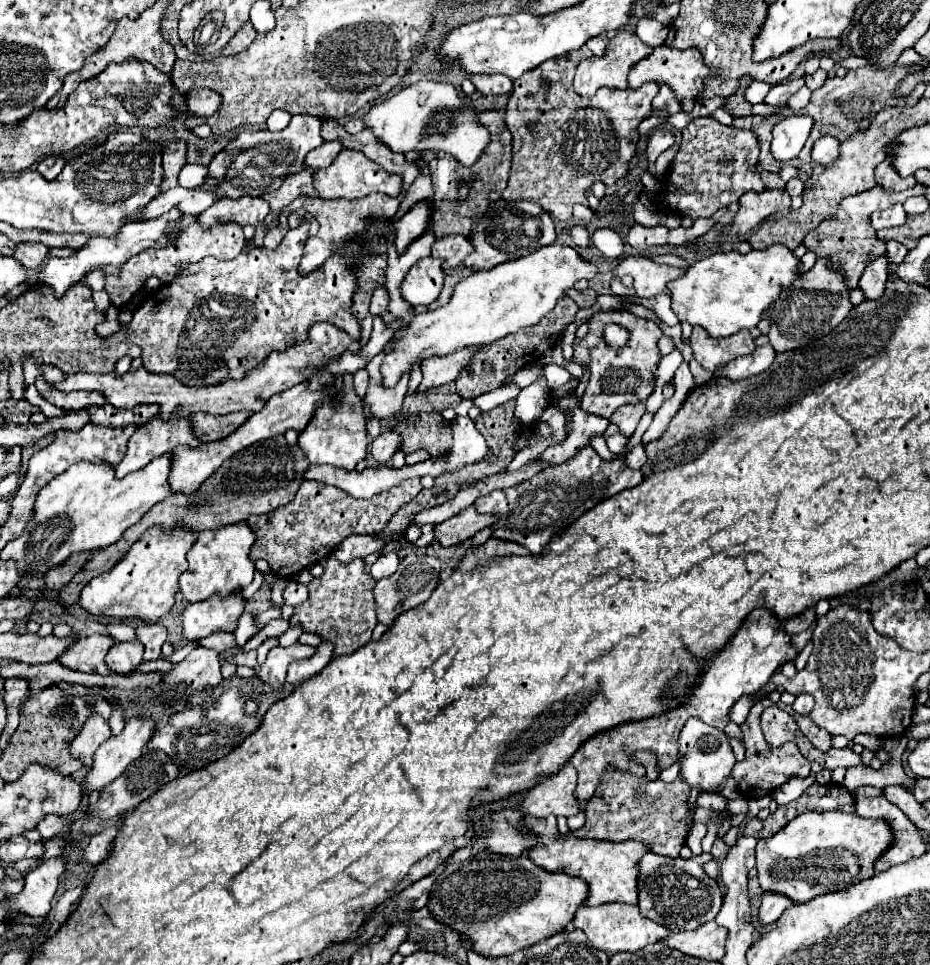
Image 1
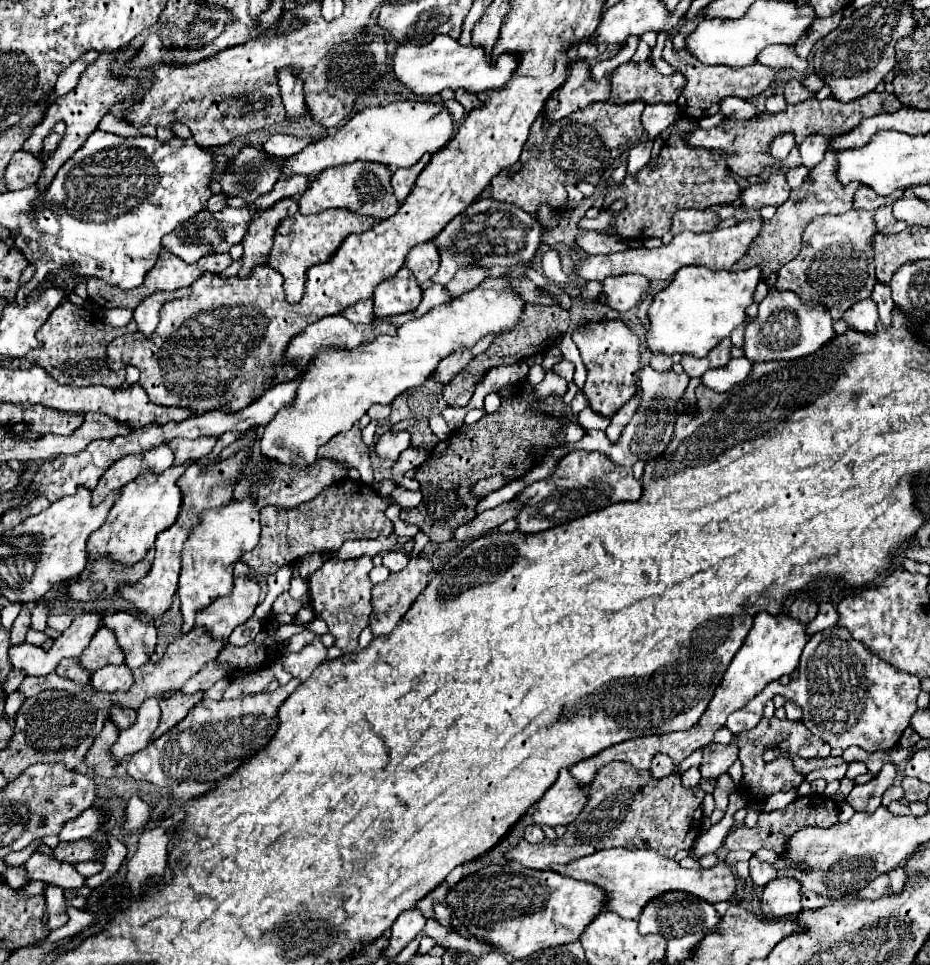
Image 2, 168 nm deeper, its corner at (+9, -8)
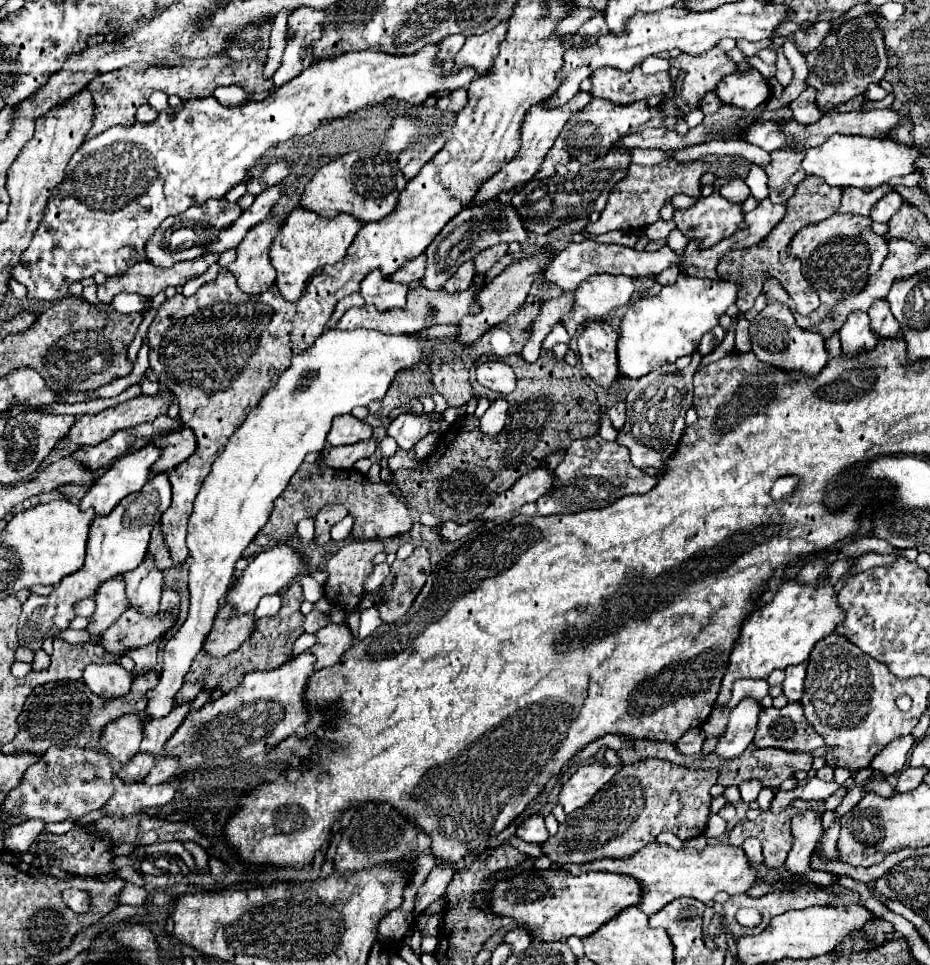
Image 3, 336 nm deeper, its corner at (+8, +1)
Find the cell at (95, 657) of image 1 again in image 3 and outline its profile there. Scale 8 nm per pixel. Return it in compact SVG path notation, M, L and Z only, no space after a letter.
M129 608L115 624L111 624L111 628L107 628L107 632L101 634L101 646L119 658L129 648L147 646L165 636L175 620L177 618L171 612L145 616L139 608Z

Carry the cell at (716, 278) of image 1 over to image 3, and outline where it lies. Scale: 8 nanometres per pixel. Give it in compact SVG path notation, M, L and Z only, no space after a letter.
M679 274L677 284L663 286L655 296L639 298L629 304L621 318L617 340L619 380L641 378L663 364L673 364L681 356L691 356L705 332L719 324L719 316L735 304L739 286L731 282L715 282Z

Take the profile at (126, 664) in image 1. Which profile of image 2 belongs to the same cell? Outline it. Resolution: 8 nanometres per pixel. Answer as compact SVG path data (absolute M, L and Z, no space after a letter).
M126 663L120 665L104 665L98 671L92 673L90 679L92 687L98 691L106 691L106 693L114 693L118 689L130 689L132 681L132 671Z

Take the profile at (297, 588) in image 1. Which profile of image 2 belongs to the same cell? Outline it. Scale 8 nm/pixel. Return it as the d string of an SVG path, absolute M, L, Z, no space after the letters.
M296 577L296 579L292 579L290 595L292 595L294 599L302 599L306 593L308 593L308 585L306 585L306 579L302 579L302 577Z

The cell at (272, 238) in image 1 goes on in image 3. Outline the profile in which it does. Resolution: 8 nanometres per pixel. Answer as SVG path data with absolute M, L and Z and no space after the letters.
M301 206L295 208L295 212L291 212L291 216L287 216L287 220L283 222L281 230L277 232L277 236L269 248L271 264L277 270L275 284L281 292L281 296L287 302L297 302L301 292L305 290L309 278L313 276L313 272L317 268L325 266L325 264L335 264L347 254L347 248L351 246L351 242L361 226L363 226L363 222L359 222L347 214L339 214L339 218L327 220L327 218L315 216L313 212L309 212Z

